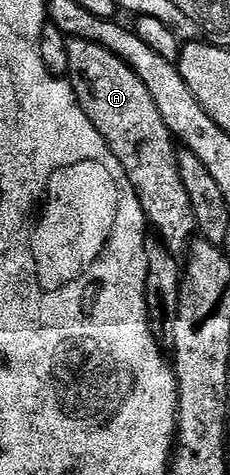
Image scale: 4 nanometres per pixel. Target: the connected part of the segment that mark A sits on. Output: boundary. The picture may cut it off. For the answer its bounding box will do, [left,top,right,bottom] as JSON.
[66,39,196,253]

